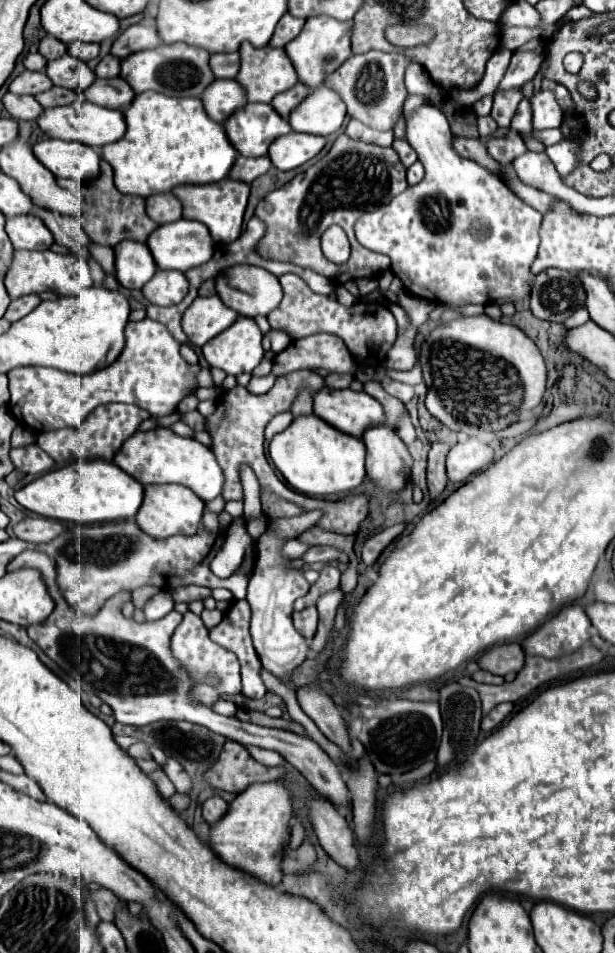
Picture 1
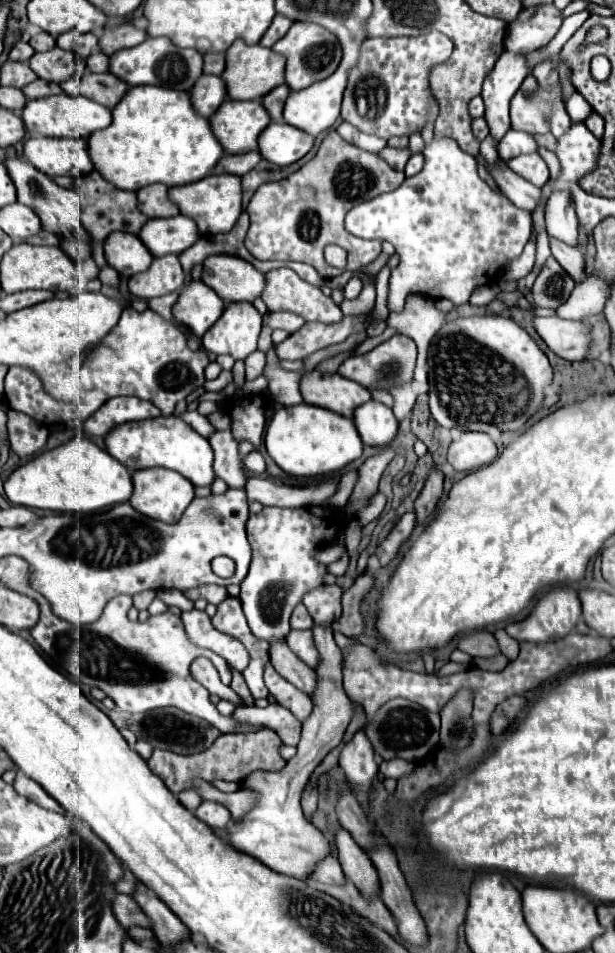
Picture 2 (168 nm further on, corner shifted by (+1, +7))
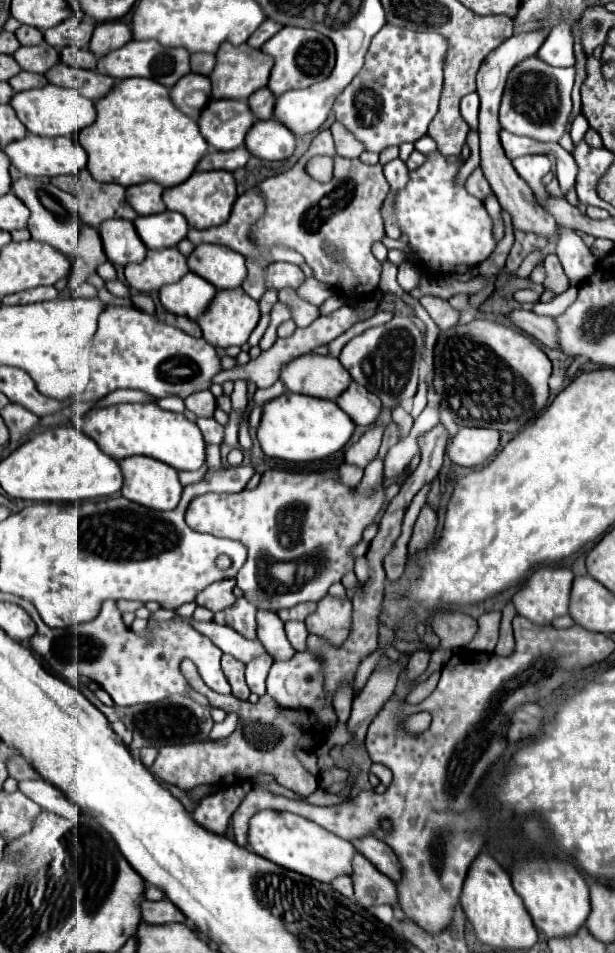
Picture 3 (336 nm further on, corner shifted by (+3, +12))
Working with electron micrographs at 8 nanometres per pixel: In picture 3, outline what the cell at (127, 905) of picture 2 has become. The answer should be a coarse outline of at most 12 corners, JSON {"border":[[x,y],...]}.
{"border":[[142,902],[142,920],[148,924],[186,922],[170,902]]}

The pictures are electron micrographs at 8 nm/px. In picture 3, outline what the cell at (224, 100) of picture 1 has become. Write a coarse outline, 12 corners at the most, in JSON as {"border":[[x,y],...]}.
{"border":[[190,72],[170,88],[172,104],[196,120],[210,100],[208,76]]}

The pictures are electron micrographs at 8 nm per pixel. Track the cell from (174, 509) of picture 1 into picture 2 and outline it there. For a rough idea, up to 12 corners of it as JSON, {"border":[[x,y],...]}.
{"border":[[176,471],[134,473],[130,505],[164,523],[178,521],[194,485]]}

